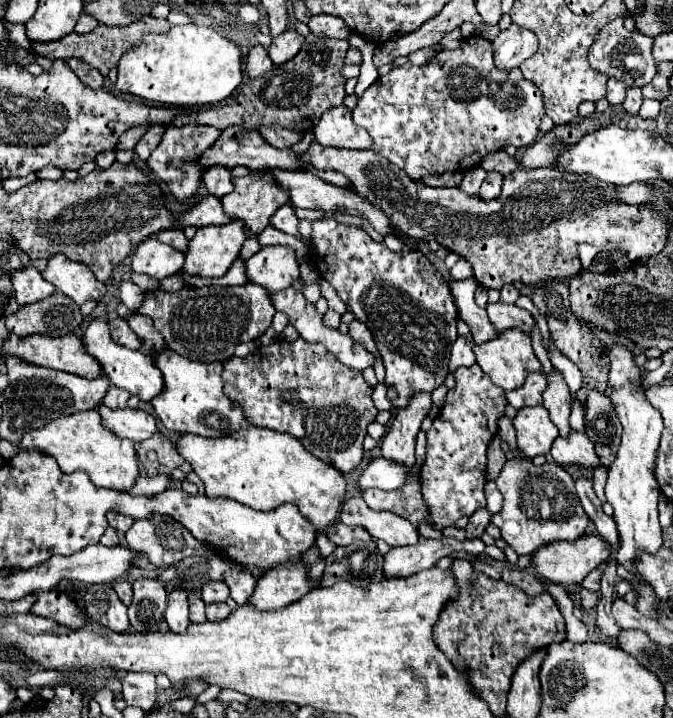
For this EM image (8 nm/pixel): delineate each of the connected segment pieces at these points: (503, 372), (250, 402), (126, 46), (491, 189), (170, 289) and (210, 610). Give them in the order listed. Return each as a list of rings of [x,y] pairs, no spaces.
[[[508,329],[498,333],[498,337],[482,343],[482,345],[474,345],[474,353],[476,353],[476,361],[482,367],[484,373],[490,375],[492,383],[502,387],[504,391],[512,391],[518,389],[520,385],[524,385],[524,379],[528,373],[532,371],[540,371],[540,361],[536,359],[536,355],[532,353],[532,345],[530,345],[530,337],[526,333],[522,333],[520,329]]]
[[[296,339],[292,343],[276,341],[272,345],[260,347],[248,357],[232,357],[224,361],[222,377],[224,395],[242,407],[242,413],[248,423],[296,437],[312,455],[326,461],[344,475],[360,465],[366,427],[374,421],[378,413],[372,403],[372,389],[366,385],[362,373],[346,369],[330,351],[322,349],[322,345],[306,343],[302,339]]]
[[[146,15],[142,17],[140,21],[134,21],[130,25],[124,25],[124,27],[110,27],[110,25],[98,25],[94,31],[86,33],[86,35],[80,35],[76,31],[68,33],[66,37],[58,39],[58,41],[50,41],[50,43],[34,43],[30,41],[30,53],[32,55],[42,55],[42,57],[48,57],[48,59],[70,59],[70,57],[76,57],[76,59],[82,59],[86,63],[90,63],[92,67],[96,67],[102,75],[108,75],[108,71],[112,67],[118,67],[118,61],[120,57],[138,47],[142,43],[142,39],[150,33],[168,33],[172,29],[172,25],[168,23],[168,19],[156,19],[152,15]]]
[[[490,171],[490,173],[486,173],[486,179],[484,179],[478,195],[482,195],[482,199],[492,199],[492,197],[496,197],[496,193],[500,193],[500,185],[502,185],[502,175],[496,171]]]
[[[178,275],[166,277],[166,279],[160,281],[160,289],[166,291],[166,293],[176,293],[176,291],[180,291],[182,287],[186,287],[186,283],[184,283],[182,277],[178,277]]]
[[[226,603],[222,605],[206,605],[206,617],[210,621],[220,621],[220,619],[226,619],[230,615],[230,607]]]

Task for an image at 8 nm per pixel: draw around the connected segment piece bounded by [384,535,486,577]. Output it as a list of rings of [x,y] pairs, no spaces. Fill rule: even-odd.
[[[420,535],[418,545],[394,547],[384,557],[384,573],[388,577],[410,577],[422,569],[430,569],[438,563],[438,559],[450,555],[452,551],[468,551],[474,555],[482,555],[486,549],[482,539],[458,541],[454,537],[444,539],[426,539]]]

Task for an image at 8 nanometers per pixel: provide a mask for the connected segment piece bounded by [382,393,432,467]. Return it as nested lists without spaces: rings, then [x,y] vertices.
[[[416,393],[410,399],[408,407],[396,411],[390,431],[382,439],[382,457],[406,467],[414,465],[416,435],[421,430],[422,421],[426,419],[430,407],[430,393]]]

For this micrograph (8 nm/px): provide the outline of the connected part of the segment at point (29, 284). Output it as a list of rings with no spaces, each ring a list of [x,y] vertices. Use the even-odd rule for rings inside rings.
[[[24,267],[10,275],[14,285],[14,295],[18,305],[30,305],[42,301],[54,293],[54,285],[44,281],[42,273],[36,267]]]

